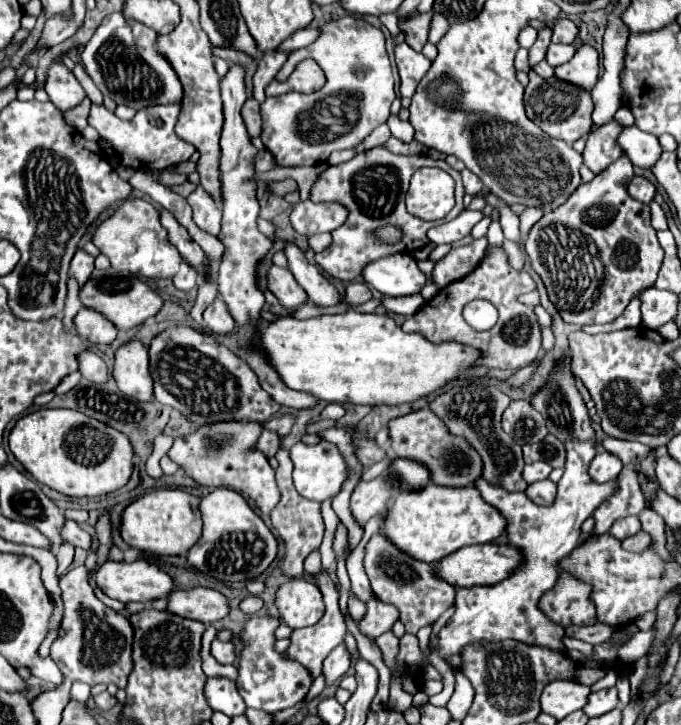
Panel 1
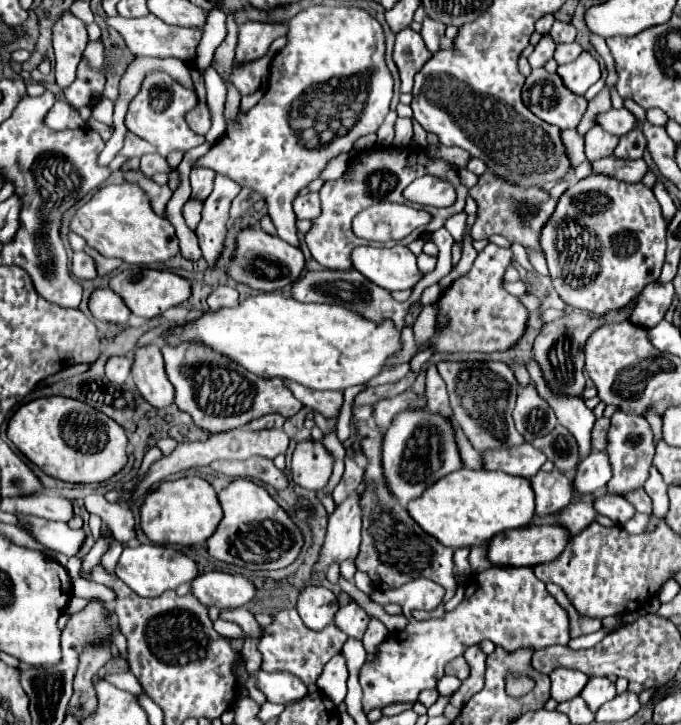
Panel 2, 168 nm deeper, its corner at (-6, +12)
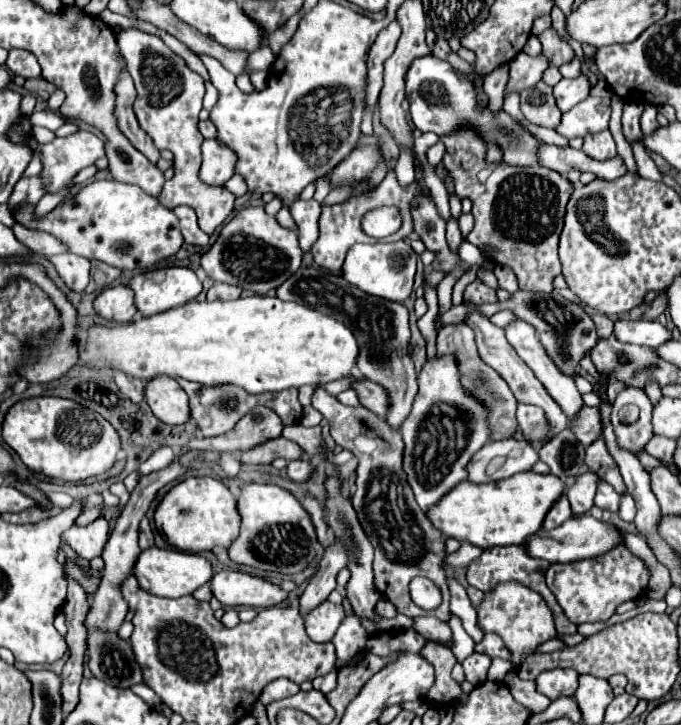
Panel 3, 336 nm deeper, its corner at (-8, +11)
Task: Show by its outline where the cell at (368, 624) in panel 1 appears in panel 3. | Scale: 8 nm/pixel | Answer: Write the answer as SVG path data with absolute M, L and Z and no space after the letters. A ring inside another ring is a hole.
M346 615L332 639L338 661L348 661L356 657L364 649L366 641L368 641L368 633L362 627L360 619L356 615Z

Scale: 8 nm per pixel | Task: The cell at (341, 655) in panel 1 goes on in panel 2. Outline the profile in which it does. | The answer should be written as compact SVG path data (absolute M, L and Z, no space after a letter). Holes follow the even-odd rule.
M338 654L330 660L330 664L324 666L324 672L316 680L316 686L338 706L346 696L346 680L348 680L346 662L342 654Z

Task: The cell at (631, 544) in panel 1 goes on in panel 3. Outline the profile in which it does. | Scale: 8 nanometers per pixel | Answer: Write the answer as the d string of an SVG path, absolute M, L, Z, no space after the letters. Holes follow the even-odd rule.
M622 497L622 503L620 503L620 511L618 511L620 519L626 521L626 523L632 523L634 517L636 517L636 507L634 507L634 501L632 497Z

